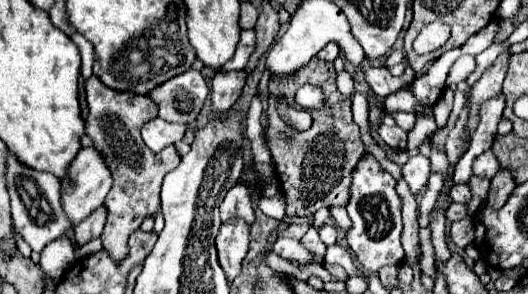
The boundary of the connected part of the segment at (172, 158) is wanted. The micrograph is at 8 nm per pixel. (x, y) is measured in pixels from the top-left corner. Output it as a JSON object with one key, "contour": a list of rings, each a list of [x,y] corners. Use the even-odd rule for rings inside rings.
{"contour":[[[92,76],[86,80],[86,100],[90,106],[90,114],[86,118],[86,134],[94,140],[94,148],[102,154],[114,176],[114,186],[104,202],[108,208],[108,222],[100,238],[110,256],[114,256],[114,260],[122,260],[122,256],[126,256],[126,240],[130,232],[138,230],[146,216],[154,216],[158,212],[162,180],[180,164],[180,154],[174,146],[152,154],[152,150],[142,142],[142,124],[158,116],[158,106],[150,96],[112,90],[104,86],[96,76]]]}

